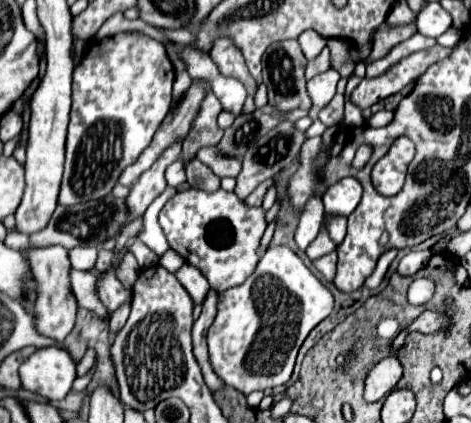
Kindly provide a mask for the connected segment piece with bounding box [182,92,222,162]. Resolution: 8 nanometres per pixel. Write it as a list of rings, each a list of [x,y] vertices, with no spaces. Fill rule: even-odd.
[[[210,92],[210,96],[206,98],[206,104],[202,104],[202,112],[198,112],[198,120],[194,120],[194,128],[192,128],[190,136],[186,136],[186,140],[182,142],[182,146],[184,146],[182,160],[184,162],[188,162],[190,158],[194,158],[198,148],[220,142],[222,130],[216,124],[216,118],[218,118],[220,112],[222,112],[220,102]]]

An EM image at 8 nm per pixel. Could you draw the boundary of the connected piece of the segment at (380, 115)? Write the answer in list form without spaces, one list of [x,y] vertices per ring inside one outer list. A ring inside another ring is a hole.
[[[380,110],[380,112],[376,112],[372,118],[368,118],[366,124],[368,124],[368,126],[386,126],[390,120],[392,120],[392,112]]]

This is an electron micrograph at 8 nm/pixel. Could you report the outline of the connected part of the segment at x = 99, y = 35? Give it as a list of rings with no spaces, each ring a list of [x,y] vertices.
[[[116,13],[111,16],[99,29],[94,36],[95,40],[100,40],[106,36],[112,36],[119,32],[128,30],[140,31],[160,42],[169,42],[170,39],[164,36],[157,28],[146,24],[140,19],[128,20],[124,18],[123,13]]]

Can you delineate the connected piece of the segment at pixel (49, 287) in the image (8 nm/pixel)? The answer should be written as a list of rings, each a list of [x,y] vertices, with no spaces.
[[[8,234],[4,240],[6,246],[14,250],[24,250],[30,258],[32,272],[38,280],[38,298],[34,304],[34,328],[38,334],[48,336],[56,342],[64,342],[64,338],[72,332],[74,322],[76,322],[76,300],[72,298],[72,288],[70,288],[70,260],[68,260],[68,250],[66,248],[56,248],[56,246],[46,246],[46,248],[34,248],[28,242],[26,234]]]

